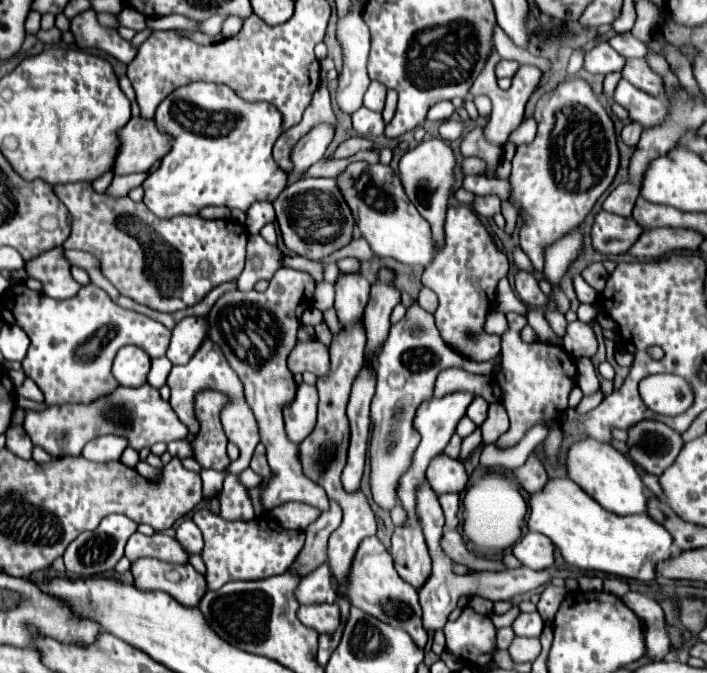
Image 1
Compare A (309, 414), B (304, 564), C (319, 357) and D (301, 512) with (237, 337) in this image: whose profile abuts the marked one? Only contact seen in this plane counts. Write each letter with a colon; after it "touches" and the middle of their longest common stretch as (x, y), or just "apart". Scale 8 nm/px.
A: touches (285, 430)
B: touches (328, 506)
C: touches (287, 358)
D: touches (297, 502)

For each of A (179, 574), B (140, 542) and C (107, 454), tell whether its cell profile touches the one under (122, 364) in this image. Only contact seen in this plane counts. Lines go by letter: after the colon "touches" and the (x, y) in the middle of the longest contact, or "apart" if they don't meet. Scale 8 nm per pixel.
A: apart
B: apart
C: apart

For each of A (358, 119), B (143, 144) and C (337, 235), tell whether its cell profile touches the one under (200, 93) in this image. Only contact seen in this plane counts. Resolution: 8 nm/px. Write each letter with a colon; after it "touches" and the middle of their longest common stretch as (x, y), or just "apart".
A: apart
B: touches (162, 134)
C: touches (279, 192)

